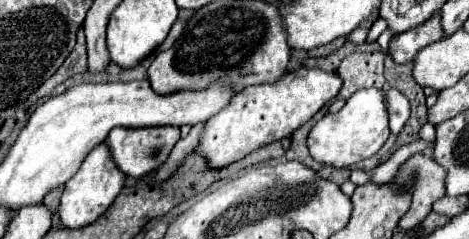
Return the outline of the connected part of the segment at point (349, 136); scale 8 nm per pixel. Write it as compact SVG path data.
M360 89L356 91L338 113L326 113L308 133L308 149L314 161L334 167L350 167L378 153L390 135L384 91Z

